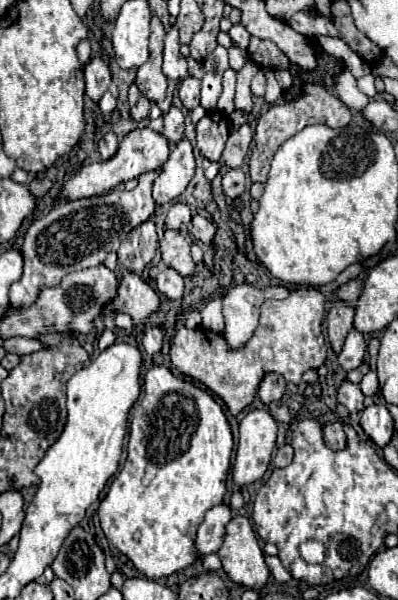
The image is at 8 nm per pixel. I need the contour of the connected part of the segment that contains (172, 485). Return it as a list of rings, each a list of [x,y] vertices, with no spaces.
[[[165,365],[151,367],[145,375],[143,399],[133,407],[125,467],[113,479],[99,505],[99,517],[111,519],[107,539],[133,561],[137,571],[145,573],[149,579],[161,579],[193,565],[199,559],[199,551],[195,547],[197,527],[203,523],[203,515],[211,507],[223,503],[231,451],[231,425],[217,399],[209,391],[195,387],[191,381],[173,375],[173,371]]]

